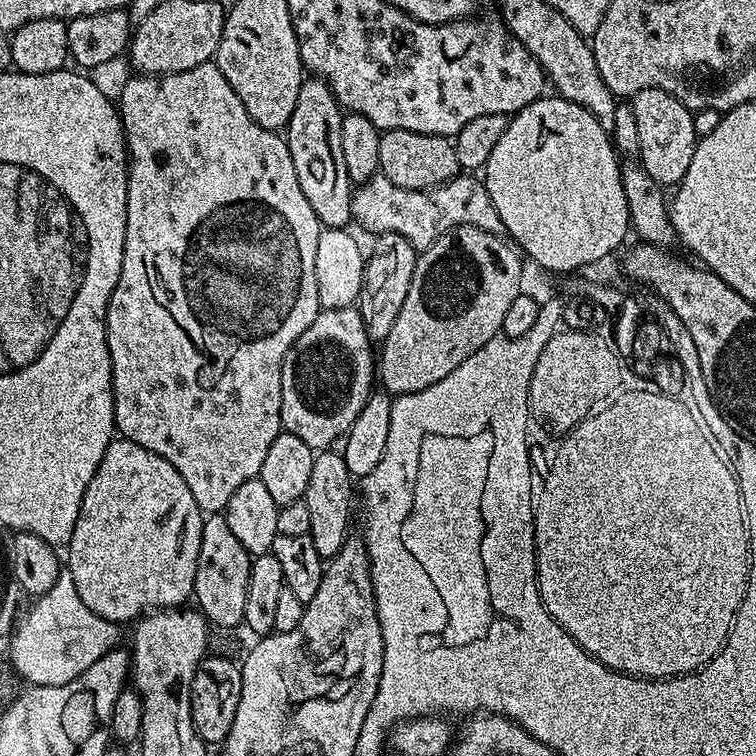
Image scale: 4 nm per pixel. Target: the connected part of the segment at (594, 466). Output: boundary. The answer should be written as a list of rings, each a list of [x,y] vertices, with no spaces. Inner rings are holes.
[[[653,390],[644,396],[627,396],[624,391],[624,400],[620,400],[620,404],[616,404],[616,408],[608,408],[608,412],[604,412],[604,416],[596,416],[596,420],[589,420],[588,424],[584,424],[584,428],[580,428],[580,432],[572,432],[572,440],[568,440],[568,444],[564,444],[564,448],[560,448],[560,456],[556,456],[556,465],[547,466],[545,473],[544,489],[541,492],[539,489],[534,500],[532,521],[534,522],[534,546],[536,547],[536,585],[548,613],[572,635],[574,642],[578,642],[578,646],[585,648],[595,660],[602,661],[614,672],[624,672],[628,676],[639,676],[646,680],[666,680],[699,673],[704,665],[711,662],[724,649],[724,643],[728,641],[728,635],[732,633],[732,624],[736,621],[736,611],[742,606],[748,585],[749,554],[748,525],[744,518],[744,503],[740,500],[740,487],[736,481],[736,475],[732,473],[727,460],[720,455],[715,444],[712,443],[695,411],[681,400],[666,396],[660,390]]]

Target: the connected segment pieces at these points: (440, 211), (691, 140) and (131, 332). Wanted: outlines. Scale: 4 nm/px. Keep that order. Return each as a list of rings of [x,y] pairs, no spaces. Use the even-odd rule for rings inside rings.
[[[458,174],[436,188],[406,190],[402,186],[394,186],[390,178],[374,175],[353,191],[353,221],[357,225],[360,223],[371,234],[398,234],[417,250],[428,248],[442,234],[462,226],[474,226],[495,236],[504,236],[504,223],[502,218],[498,218],[498,210],[494,210],[494,202],[490,202],[483,179],[476,177],[475,180],[472,176],[475,175]]]
[[[644,88],[630,100],[634,119],[638,121],[639,163],[661,186],[679,185],[680,179],[690,170],[690,158],[694,158],[697,135],[692,112],[678,98],[657,88]]]
[[[214,62],[165,76],[133,75],[118,99],[118,111],[128,142],[130,163],[122,270],[114,286],[114,294],[110,294],[108,313],[104,319],[108,327],[112,363],[115,431],[123,439],[166,458],[166,462],[182,474],[182,482],[190,486],[190,494],[194,494],[194,502],[198,502],[201,512],[220,514],[228,507],[230,498],[234,498],[234,490],[238,490],[242,482],[259,477],[262,461],[270,451],[270,442],[274,442],[282,431],[282,362],[302,330],[306,330],[322,310],[318,298],[318,278],[314,278],[314,254],[318,251],[322,225],[314,210],[310,210],[310,202],[306,202],[302,186],[298,186],[298,174],[294,174],[287,139],[280,132],[258,126],[258,122],[246,114],[242,98],[234,94],[230,82],[226,82],[222,70],[218,70]]]

